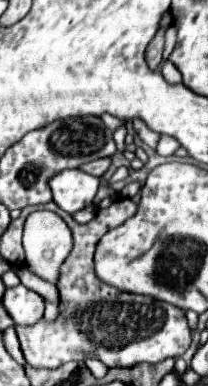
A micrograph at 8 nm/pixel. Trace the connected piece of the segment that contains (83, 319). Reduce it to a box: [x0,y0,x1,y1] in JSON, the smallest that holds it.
[16,199,192,369]

